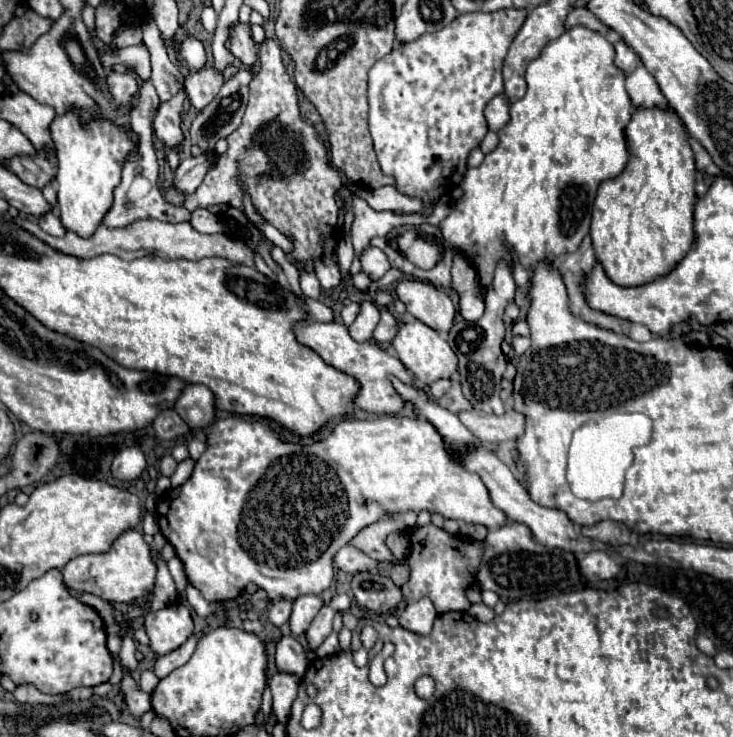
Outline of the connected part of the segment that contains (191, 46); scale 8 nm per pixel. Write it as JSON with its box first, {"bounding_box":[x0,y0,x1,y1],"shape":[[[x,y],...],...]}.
{"bounding_box":[178,37,206,71],"shape":[[[188,37],[180,43],[178,47],[178,59],[184,63],[186,69],[194,71],[194,69],[202,69],[206,65],[206,51],[204,51],[204,45],[194,39],[194,37]]]}

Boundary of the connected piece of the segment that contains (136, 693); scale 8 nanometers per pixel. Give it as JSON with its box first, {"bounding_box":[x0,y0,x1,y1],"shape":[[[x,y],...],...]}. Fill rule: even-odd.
{"bounding_box":[122,671,152,719],"shape":[[[124,671],[122,693],[124,693],[126,705],[128,705],[128,713],[130,713],[134,719],[140,719],[146,711],[152,709],[152,705],[150,705],[150,695],[138,689],[136,681],[132,679],[132,675],[130,675],[128,671]]]}

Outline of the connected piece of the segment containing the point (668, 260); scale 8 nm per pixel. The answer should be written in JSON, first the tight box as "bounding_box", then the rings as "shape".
{"bounding_box":[590,107,696,287],"shape":[[[660,107],[634,111],[632,121],[626,127],[626,143],[630,153],[626,169],[618,177],[608,179],[598,187],[590,237],[596,261],[604,267],[608,279],[620,287],[638,287],[644,283],[652,283],[652,279],[660,279],[660,275],[668,275],[668,271],[672,271],[672,267],[676,267],[676,263],[680,263],[680,259],[684,259],[684,255],[692,247],[696,167],[688,137],[674,111],[666,111]]]}

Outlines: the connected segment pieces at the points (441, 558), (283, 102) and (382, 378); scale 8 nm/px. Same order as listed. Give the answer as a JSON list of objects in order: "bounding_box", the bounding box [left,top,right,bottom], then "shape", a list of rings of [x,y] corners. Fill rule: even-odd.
[{"bounding_box":[402,525,484,613],"shape":[[[434,525],[414,527],[410,531],[410,545],[412,547],[408,555],[408,565],[412,573],[410,573],[410,581],[402,587],[406,601],[418,601],[420,597],[430,597],[438,613],[468,611],[470,605],[466,599],[466,587],[476,577],[484,545],[478,541],[454,537]]]},{"bounding_box":[184,39,342,271],"shape":[[[266,39],[258,49],[258,57],[260,69],[248,85],[250,99],[242,125],[228,137],[230,149],[218,157],[202,185],[192,195],[186,195],[184,207],[194,211],[198,207],[230,203],[242,211],[244,193],[238,185],[238,179],[242,179],[260,215],[280,233],[294,237],[296,249],[288,255],[288,261],[302,261],[312,271],[312,257],[322,257],[320,239],[326,235],[336,237],[340,211],[336,191],[342,187],[342,177],[330,167],[326,145],[318,139],[314,127],[300,117],[298,89],[282,65],[280,45]]]},{"bounding_box":[292,317,406,415],"shape":[[[306,317],[306,319],[298,321],[292,331],[294,331],[298,343],[302,343],[304,347],[310,347],[312,351],[316,351],[324,359],[324,363],[352,375],[360,383],[360,391],[354,397],[354,405],[358,409],[368,411],[368,413],[376,413],[376,415],[388,415],[388,413],[396,415],[396,413],[400,413],[400,409],[404,407],[404,401],[394,391],[394,387],[388,379],[392,373],[406,373],[406,369],[404,369],[404,365],[400,363],[398,357],[386,353],[384,349],[380,349],[378,345],[374,345],[370,341],[366,341],[366,343],[354,341],[350,337],[346,325],[336,323],[336,321],[318,323],[312,317]]]}]

